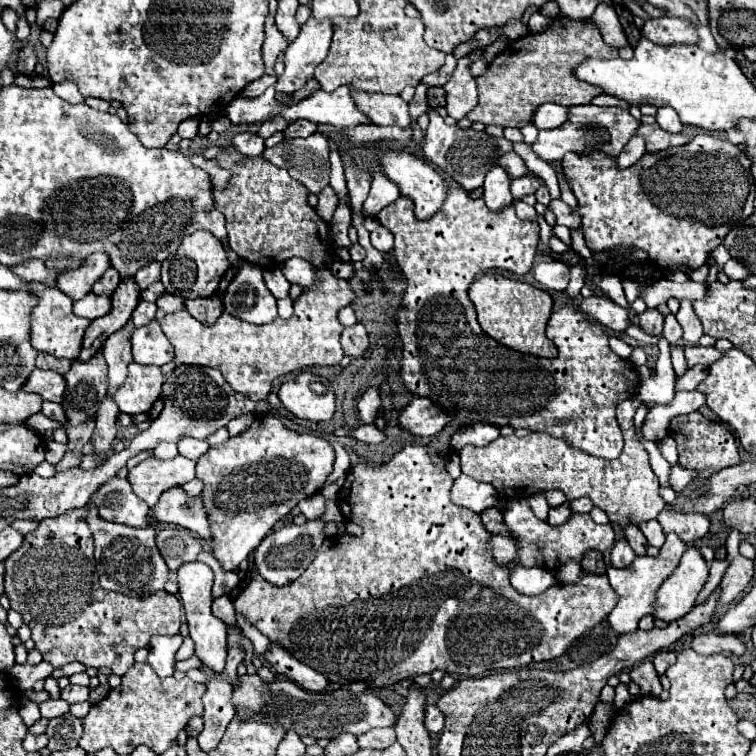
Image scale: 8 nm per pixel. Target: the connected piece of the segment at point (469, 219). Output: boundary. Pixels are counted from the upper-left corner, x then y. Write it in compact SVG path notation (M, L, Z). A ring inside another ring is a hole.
M450 188L450 198L446 198L440 212L436 212L430 220L418 220L414 216L412 200L404 196L380 210L380 218L376 216L376 220L380 220L380 224L384 224L394 234L394 258L406 280L406 292L402 304L396 310L396 328L402 338L400 378L406 390L432 400L442 412L450 414L454 420L458 418L458 422L466 426L488 422L498 428L526 428L532 432L546 432L552 438L562 438L570 446L592 456L620 456L624 441L614 410L618 402L630 398L638 390L640 378L630 362L622 360L610 350L608 336L602 332L600 324L588 320L572 306L552 312L546 326L546 336L556 340L558 356L548 360L526 356L502 346L484 334L476 322L476 310L468 298L470 284L480 274L494 268L526 274L532 268L538 246L538 224L520 220L514 212L514 206L508 206L504 212L492 212L482 198L474 200L462 188Z

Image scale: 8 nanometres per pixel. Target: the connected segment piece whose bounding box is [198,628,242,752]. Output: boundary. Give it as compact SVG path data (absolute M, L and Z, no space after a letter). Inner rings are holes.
M228 628L228 644L230 644L230 648L228 648L228 658L226 658L226 666L224 666L224 670L216 676L216 678L212 678L206 686L208 686L208 690L206 690L206 694L204 694L204 730L200 732L200 736L198 736L198 744L200 744L200 748L204 750L204 752L212 752L214 748L216 748L216 744L218 744L218 740L222 738L222 734L224 734L224 730L226 730L226 726L230 724L230 720L234 718L234 708L232 708L232 682L230 680L234 680L238 674L236 674L236 668L238 668L238 664L242 662L242 648L238 646L238 640L242 638L242 634L240 634L240 630L234 630L234 628Z

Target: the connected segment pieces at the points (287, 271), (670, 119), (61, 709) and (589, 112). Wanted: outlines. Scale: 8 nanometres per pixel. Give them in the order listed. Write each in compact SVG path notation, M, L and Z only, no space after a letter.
M290 258L282 264L282 274L290 284L300 284L302 288L316 284L316 268L302 258Z
M668 106L658 108L656 122L658 122L658 126L660 126L662 130L666 130L666 132L670 132L670 134L680 134L680 132L682 132L682 122L680 122L678 114L676 114L672 108L668 108Z
M44 700L38 706L40 706L40 714L44 718L56 718L56 716L62 716L70 710L70 704L64 700Z
M580 104L580 106L570 106L568 108L568 120L552 130L540 130L538 140L530 146L538 158L542 158L548 164L562 162L562 158L568 152L576 154L596 154L602 152L606 156L618 156L626 142L632 138L636 126L640 122L624 108L618 106L594 106L594 104Z

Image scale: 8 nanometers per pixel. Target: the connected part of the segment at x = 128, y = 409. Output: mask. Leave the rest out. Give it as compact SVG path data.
M136 362L128 364L128 376L122 386L112 392L112 400L124 414L142 414L158 400L164 376L158 366L142 366Z

